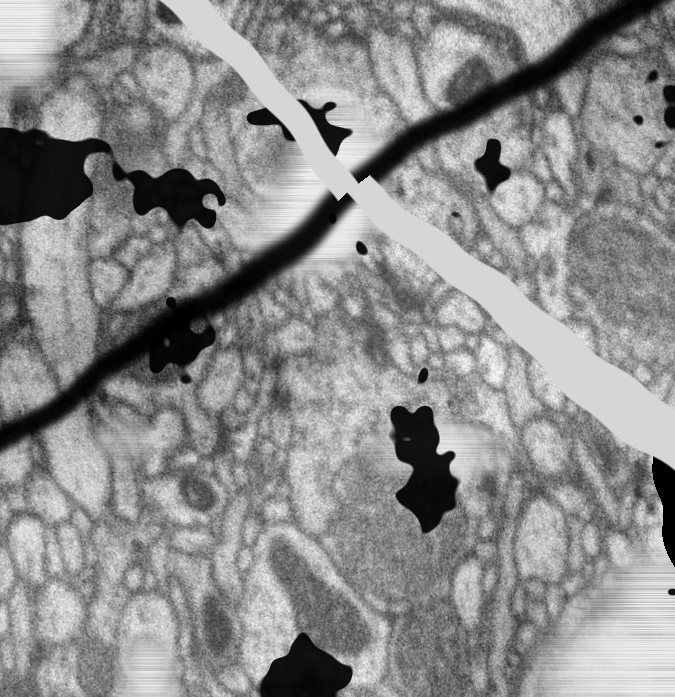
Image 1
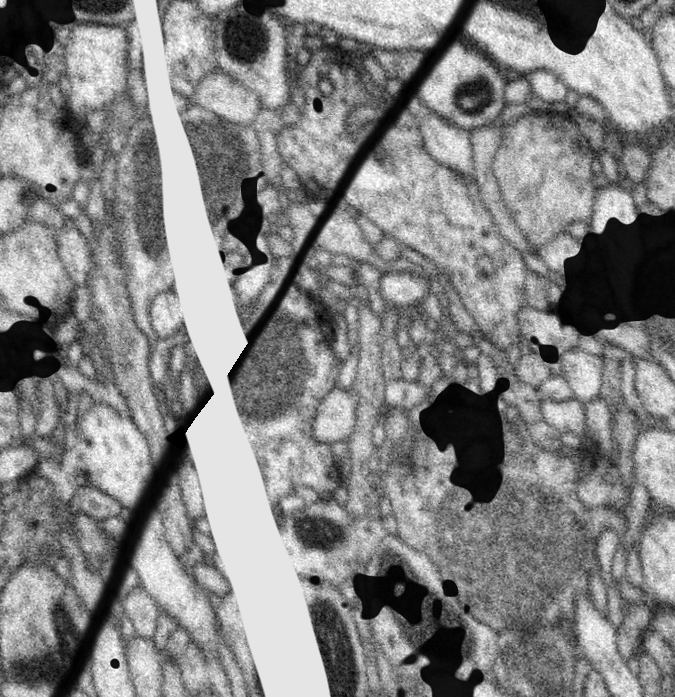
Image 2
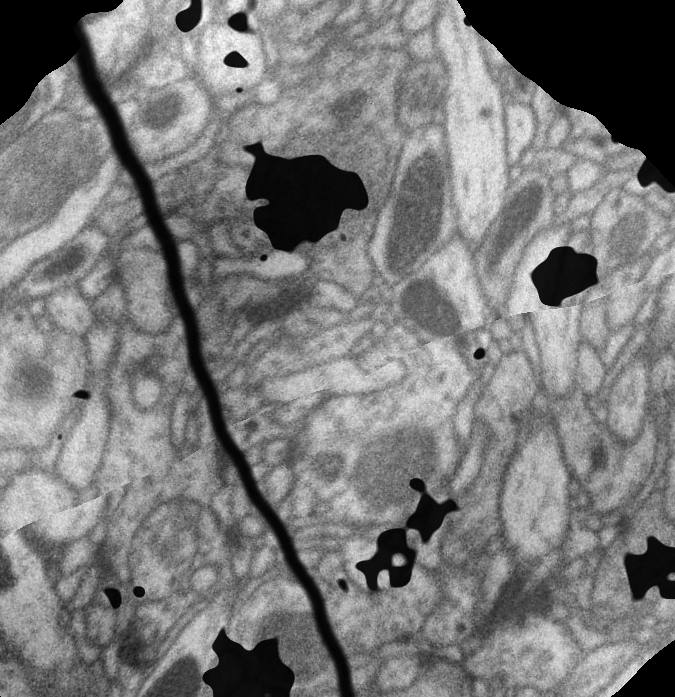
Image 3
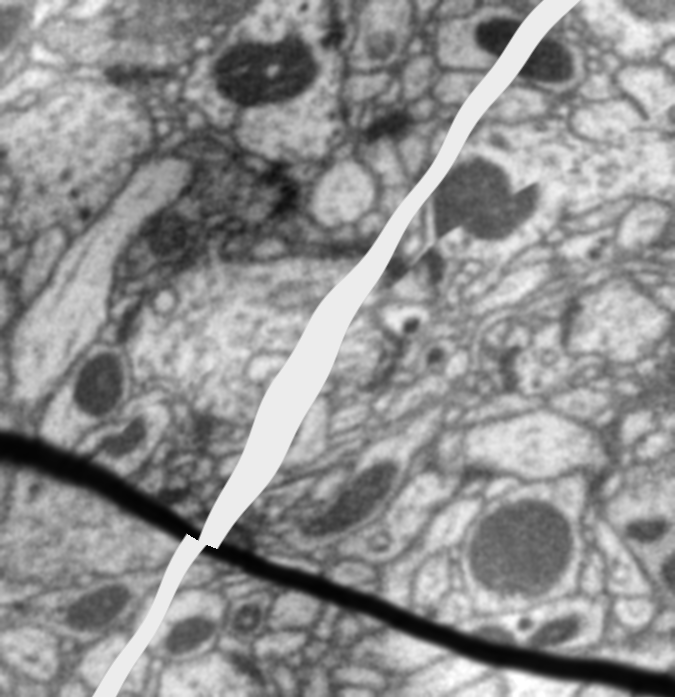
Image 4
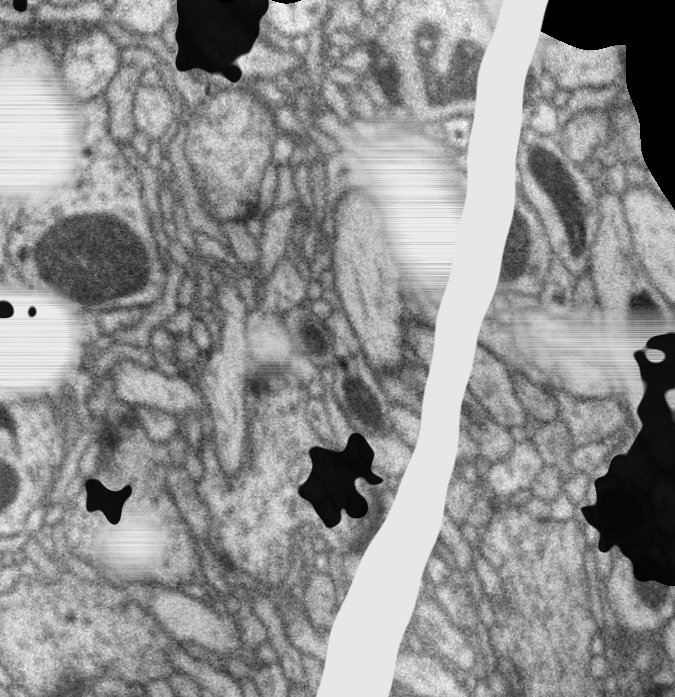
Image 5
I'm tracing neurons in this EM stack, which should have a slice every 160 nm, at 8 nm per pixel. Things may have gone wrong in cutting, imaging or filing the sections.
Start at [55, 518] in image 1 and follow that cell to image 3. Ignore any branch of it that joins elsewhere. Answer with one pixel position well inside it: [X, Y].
[591, 367]

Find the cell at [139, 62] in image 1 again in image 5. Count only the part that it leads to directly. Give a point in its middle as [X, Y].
[153, 110]

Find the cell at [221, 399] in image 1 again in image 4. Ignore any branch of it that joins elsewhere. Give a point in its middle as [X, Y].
[309, 444]

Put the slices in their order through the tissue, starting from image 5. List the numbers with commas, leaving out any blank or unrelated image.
5, 4, 3, 2, 1

